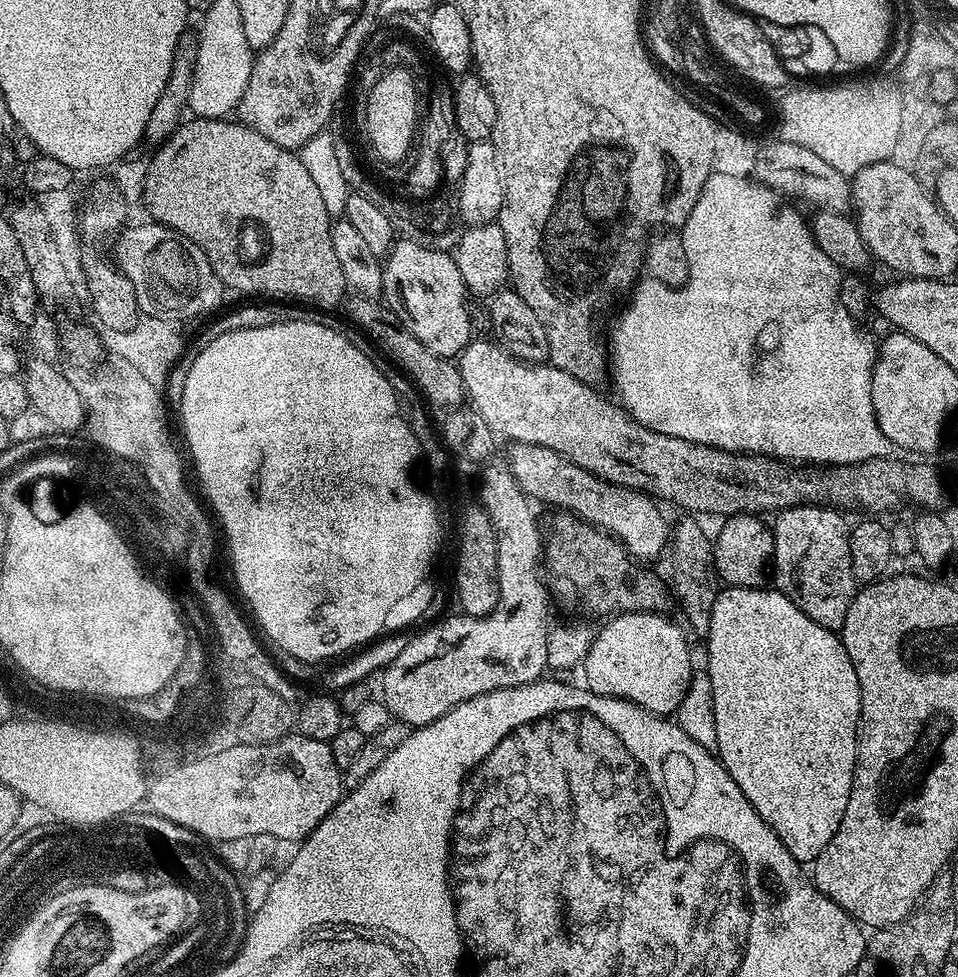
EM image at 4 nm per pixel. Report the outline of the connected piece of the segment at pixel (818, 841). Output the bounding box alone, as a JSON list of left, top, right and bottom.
[706,586,860,866]

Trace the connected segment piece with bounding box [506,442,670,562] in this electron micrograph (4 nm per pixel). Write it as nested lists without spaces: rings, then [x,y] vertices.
[[[512,442],[507,447],[510,474],[514,474],[520,489],[533,501],[557,504],[565,513],[575,514],[584,523],[615,536],[633,561],[648,562],[644,560],[656,560],[663,552],[665,555],[670,544],[670,520],[668,524],[660,509],[663,507],[648,493],[606,482],[546,446]]]

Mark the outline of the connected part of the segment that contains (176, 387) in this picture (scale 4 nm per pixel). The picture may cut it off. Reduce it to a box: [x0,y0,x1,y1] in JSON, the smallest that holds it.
[164,302,374,414]

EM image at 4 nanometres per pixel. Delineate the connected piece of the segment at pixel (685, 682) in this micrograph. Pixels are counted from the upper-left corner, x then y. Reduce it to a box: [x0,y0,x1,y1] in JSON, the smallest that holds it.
[582,612,694,717]

